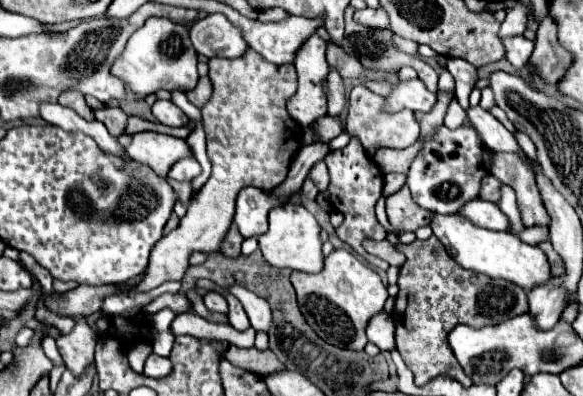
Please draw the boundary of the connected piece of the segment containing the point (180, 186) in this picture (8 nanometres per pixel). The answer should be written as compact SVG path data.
M169 179L169 183L171 183L171 187L175 189L179 201L181 201L183 205L187 205L187 201L189 201L189 197L191 197L191 183L177 183L177 181L173 181L173 179Z

